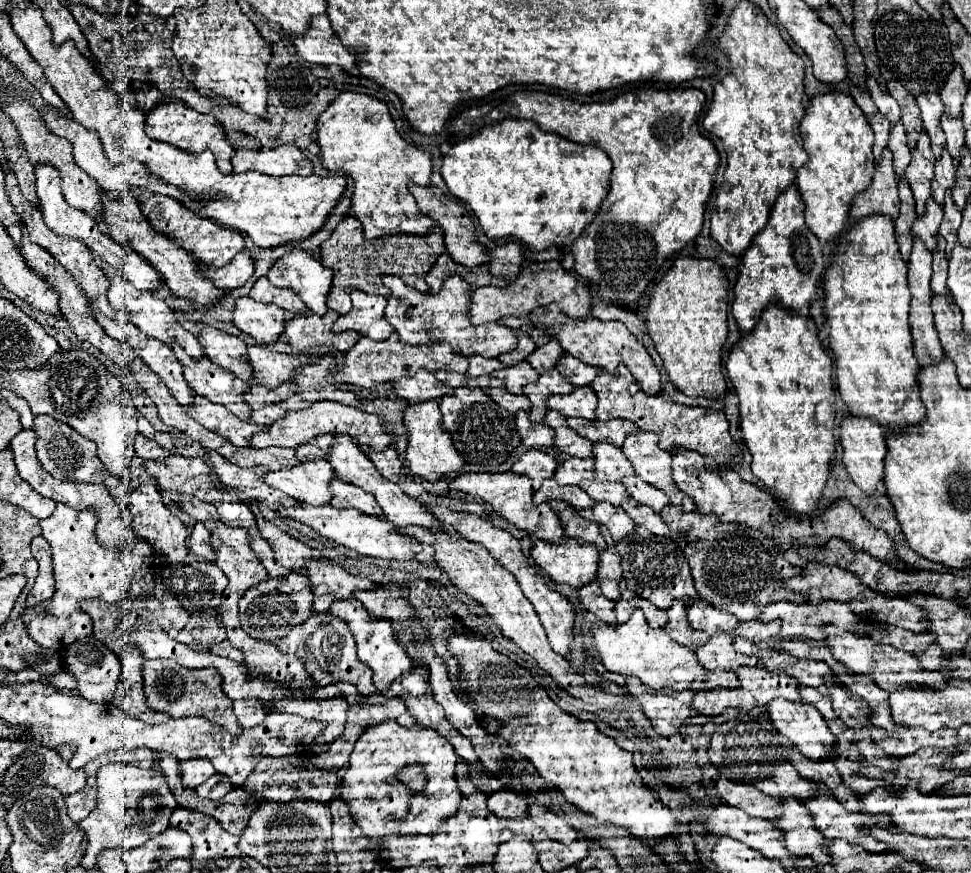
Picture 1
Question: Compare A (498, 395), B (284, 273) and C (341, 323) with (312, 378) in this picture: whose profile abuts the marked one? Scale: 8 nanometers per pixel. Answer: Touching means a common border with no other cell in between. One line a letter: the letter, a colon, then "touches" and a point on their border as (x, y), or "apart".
A: apart
B: apart
C: apart

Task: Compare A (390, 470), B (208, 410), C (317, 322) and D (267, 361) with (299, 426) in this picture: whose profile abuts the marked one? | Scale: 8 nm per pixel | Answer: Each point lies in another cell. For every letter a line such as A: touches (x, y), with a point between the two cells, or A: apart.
A: touches (379, 449)
B: touches (253, 434)
C: apart
D: apart

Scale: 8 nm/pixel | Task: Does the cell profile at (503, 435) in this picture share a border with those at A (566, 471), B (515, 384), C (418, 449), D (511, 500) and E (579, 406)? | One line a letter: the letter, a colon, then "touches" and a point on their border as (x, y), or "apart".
A: apart
B: apart
C: touches (450, 436)
D: touches (479, 471)
E: apart

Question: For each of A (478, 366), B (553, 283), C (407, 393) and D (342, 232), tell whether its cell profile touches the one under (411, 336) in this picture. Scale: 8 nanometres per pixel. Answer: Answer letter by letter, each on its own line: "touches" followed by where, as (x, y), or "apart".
A: touches (482, 356)
B: touches (468, 310)
C: apart
D: touches (403, 282)

